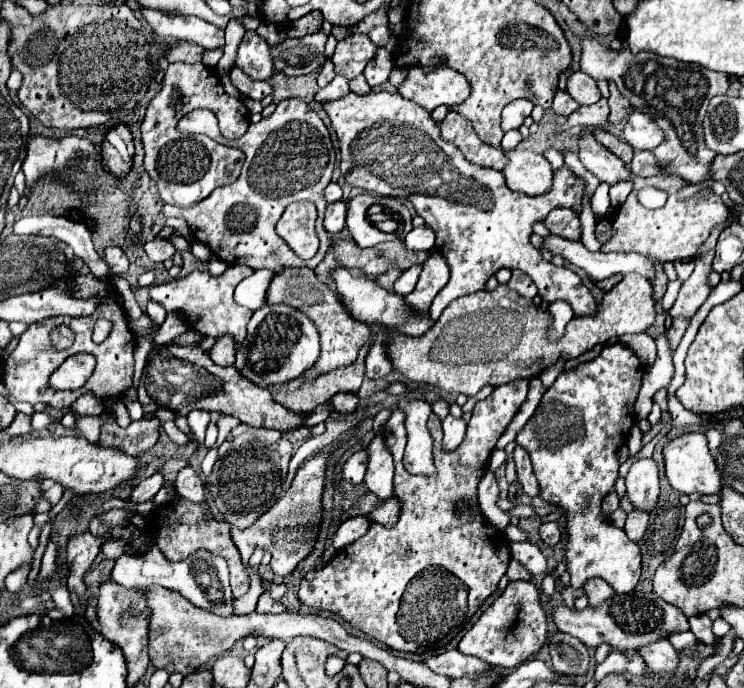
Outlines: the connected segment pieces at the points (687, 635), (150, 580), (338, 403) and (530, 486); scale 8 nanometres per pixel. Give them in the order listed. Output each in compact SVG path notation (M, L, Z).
M681 632L681 634L673 634L673 636L669 636L669 642L677 648L677 650L683 650L683 648L691 648L691 650L695 650L695 636L693 636L693 632Z
M151 546L145 554L139 554L139 556L123 554L111 570L111 580L125 588L145 588L151 584L159 584L167 590L179 592L185 600L193 602L197 608L209 610L219 616L233 614L233 604L231 604L233 596L231 596L231 586L229 586L227 562L225 558L213 556L211 552L205 552L205 550L197 550L187 560L181 560L181 562L165 560L165 556L155 546Z
M343 392L343 394L333 396L331 404L335 406L335 412L349 414L349 412L355 412L355 408L359 406L359 396L353 392Z
M515 446L513 450L513 460L515 460L515 466L517 466L517 478L523 486L523 492L527 496L537 496L539 494L539 486L537 486L537 478L533 474L533 466L531 466L531 460L529 460L529 454L521 448L521 446Z

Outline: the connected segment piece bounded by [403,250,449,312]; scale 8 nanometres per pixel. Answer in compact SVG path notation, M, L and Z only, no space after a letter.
M433 250L429 260L423 264L423 270L421 270L415 290L403 298L413 308L417 308L417 312L427 312L433 298L447 284L447 280L449 280L449 264L447 264L445 256L441 256L437 250Z

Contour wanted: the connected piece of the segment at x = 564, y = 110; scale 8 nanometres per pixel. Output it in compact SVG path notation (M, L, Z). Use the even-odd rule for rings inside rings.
M557 92L557 96L555 96L555 100L553 100L553 112L555 114L561 114L561 116L569 116L569 114L573 114L575 110L579 108L579 104L567 94L567 92Z

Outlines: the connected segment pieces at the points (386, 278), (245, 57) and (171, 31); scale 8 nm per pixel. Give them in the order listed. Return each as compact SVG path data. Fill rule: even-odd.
M347 236L331 244L333 244L335 258L340 265L347 268L360 268L367 275L377 276L375 278L377 284L381 284L385 290L391 290L393 280L397 280L401 272L405 272L413 265L423 264L426 260L426 252L407 250L405 240L377 244L375 248L359 248L357 242L353 242ZM391 266L397 266L401 272Z
M245 32L237 50L235 66L253 80L269 80L273 76L269 44L257 32Z
M139 6L139 10L151 30L163 40L195 42L207 50L225 46L225 28L217 28L197 16L169 16L165 12L157 12L143 6Z

